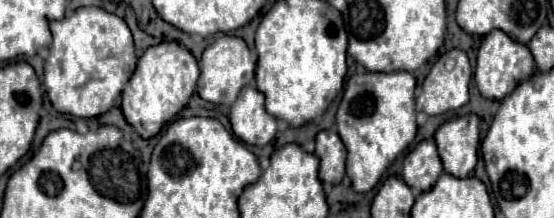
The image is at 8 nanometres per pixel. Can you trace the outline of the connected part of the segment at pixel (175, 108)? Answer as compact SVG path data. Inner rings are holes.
M161 42L147 48L121 94L121 110L125 120L141 138L149 140L157 136L161 128L171 122L183 106L187 106L189 98L195 92L197 78L199 66L187 48L179 46L177 42Z

